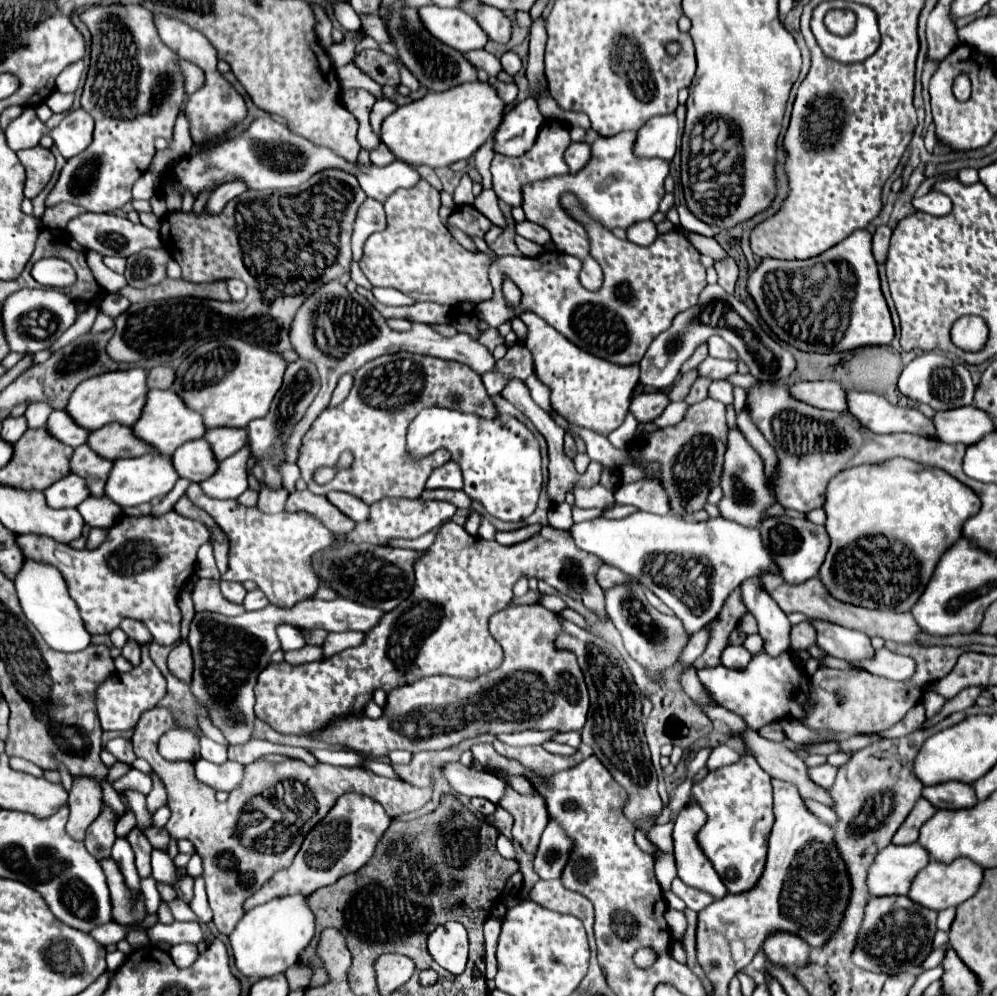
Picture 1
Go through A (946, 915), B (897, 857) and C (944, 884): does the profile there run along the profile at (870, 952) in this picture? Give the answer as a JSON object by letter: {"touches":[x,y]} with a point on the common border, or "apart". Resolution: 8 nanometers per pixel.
{"A":{"touches":[936,921]},"B":{"touches":[889,895]},"C":{"touches":[921,904]}}

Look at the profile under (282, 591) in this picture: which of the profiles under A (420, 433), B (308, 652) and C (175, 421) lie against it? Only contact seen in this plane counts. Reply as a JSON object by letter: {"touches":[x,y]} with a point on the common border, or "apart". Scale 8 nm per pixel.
{"A":"apart","B":"apart","C":"apart"}

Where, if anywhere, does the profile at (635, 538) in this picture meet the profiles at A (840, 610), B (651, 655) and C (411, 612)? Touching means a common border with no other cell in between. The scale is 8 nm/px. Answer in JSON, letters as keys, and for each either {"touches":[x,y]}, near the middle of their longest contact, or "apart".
{"A":{"touches":[769,573]},"B":{"touches":[682,625]},"C":{"touches":[577,545]}}

